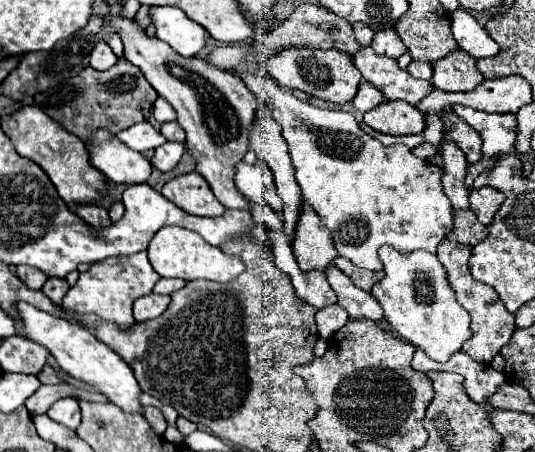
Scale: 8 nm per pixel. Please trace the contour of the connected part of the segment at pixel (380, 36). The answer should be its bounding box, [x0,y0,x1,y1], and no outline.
[371,30,407,58]

